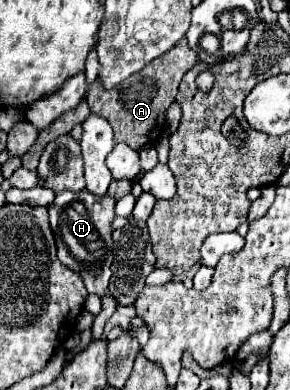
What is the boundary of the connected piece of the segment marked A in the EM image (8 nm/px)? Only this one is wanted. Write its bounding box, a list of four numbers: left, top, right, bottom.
[88,39,198,151]

